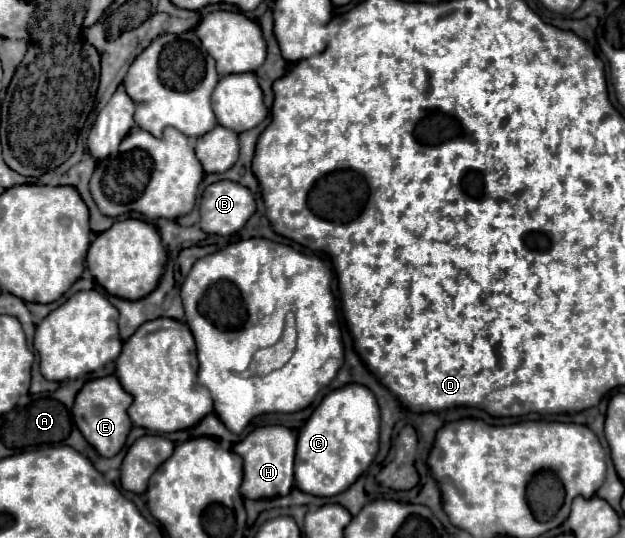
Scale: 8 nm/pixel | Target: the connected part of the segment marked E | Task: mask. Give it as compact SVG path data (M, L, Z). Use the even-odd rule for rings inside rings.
M104 376L94 378L82 386L82 390L76 396L72 416L78 426L78 430L84 434L84 438L104 456L110 458L118 454L126 442L128 430L132 428L132 422L128 418L128 406L132 404L132 396L120 386L116 376Z

